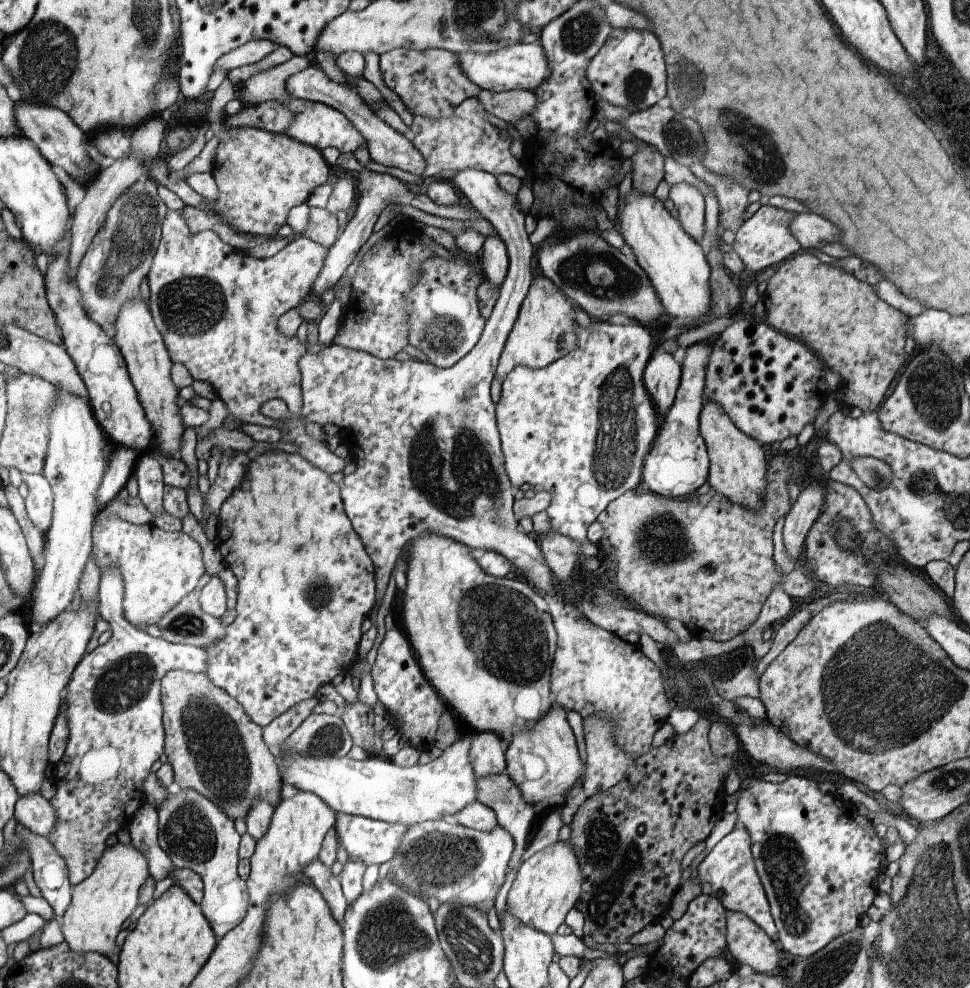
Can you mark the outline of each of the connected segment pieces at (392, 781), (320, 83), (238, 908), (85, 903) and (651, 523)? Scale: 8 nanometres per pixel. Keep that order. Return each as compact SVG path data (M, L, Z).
M472 733L462 736L427 764L400 767L371 754L367 760L345 757L309 757L290 753L280 764L281 779L299 791L310 791L338 813L358 815L410 827L456 814L477 799L477 776L469 761Z
M316 63L310 64L303 71L287 78L285 89L292 96L305 101L314 101L330 105L349 117L349 121L365 137L365 144L369 148L371 159L384 166L395 166L402 170L411 169L413 174L421 176L426 168L426 161L422 153L407 138L396 129L388 126L370 107L361 96L346 83L332 81Z
M185 788L177 794L169 794L163 800L157 813L159 816L160 848L170 857L176 868L190 869L201 876L204 881L204 900L200 905L217 935L217 942L220 942L221 938L228 935L233 928L242 922L251 905L248 881L242 880L237 871L240 834L234 828L234 819L228 816L220 805L202 793L196 792L193 788Z
M118 841L115 846L106 848L88 879L73 885L70 904L60 921L65 941L74 952L79 952L79 956L100 953L118 962L118 932L139 905L138 890L148 878L148 865L149 860L140 849L132 843Z
M778 453L770 460L770 464L768 464L766 473L767 487L763 494L763 507L759 511L751 511L750 509L744 508L742 505L735 505L731 503L730 499L726 498L726 495L720 494L712 488L707 494L692 494L690 497L680 499L666 498L652 491L638 494L635 490L625 492L622 496L614 499L599 514L597 520L602 524L605 530L603 537L599 541L600 550L604 552L604 563L612 562L612 564L614 564L614 570L616 570L616 572L614 572L614 574L616 574L614 580L616 580L616 584L619 587L618 591L620 595L624 596L626 600L630 600L632 606L638 608L638 610L642 610L665 620L671 618L680 620L680 622L687 627L692 637L696 637L697 639L714 639L715 641L724 642L743 633L751 624L756 622L756 619L761 613L763 604L774 588L781 588L790 598L802 598L802 600L804 600L806 596L814 594L814 587L818 585L818 582L815 582L812 578L808 578L808 576L806 576L802 570L798 570L798 568L793 569L788 575L782 573L780 567L776 564L772 545L772 532L774 526L776 526L776 522L778 522L778 518L786 516L786 512L790 510L788 484L790 484L790 482L803 484L804 476L805 469L800 466L800 460L798 460L798 458L794 458L792 454L788 456L788 453Z

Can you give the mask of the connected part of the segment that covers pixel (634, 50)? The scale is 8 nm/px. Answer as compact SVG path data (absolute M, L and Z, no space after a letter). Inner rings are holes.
M615 28L590 61L586 74L595 94L611 105L643 111L667 96L667 74L658 38L648 30Z

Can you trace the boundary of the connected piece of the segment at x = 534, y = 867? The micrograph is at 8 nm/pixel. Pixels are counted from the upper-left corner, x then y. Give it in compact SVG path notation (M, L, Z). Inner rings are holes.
M556 841L554 844L543 848L532 857L525 860L519 867L516 878L507 896L507 910L521 923L537 928L546 934L553 935L560 924L565 922L567 912L570 912L578 902L582 892L583 876L577 852L570 843Z

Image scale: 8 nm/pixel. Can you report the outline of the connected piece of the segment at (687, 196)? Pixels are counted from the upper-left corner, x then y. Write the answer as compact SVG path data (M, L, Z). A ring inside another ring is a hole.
M681 182L670 187L669 197L678 209L682 228L695 240L701 242L704 234L705 198L698 187Z

